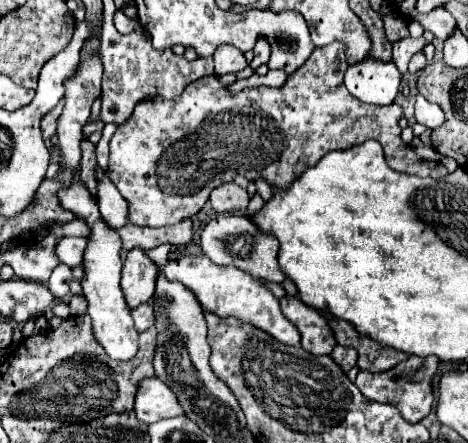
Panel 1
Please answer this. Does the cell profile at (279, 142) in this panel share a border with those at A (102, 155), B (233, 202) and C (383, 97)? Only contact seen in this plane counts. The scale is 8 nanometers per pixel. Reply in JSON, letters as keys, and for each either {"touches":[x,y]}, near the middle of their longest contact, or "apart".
{"A":{"touches":[109,149]},"B":{"touches":[215,188]},"C":{"touches":[356,97]}}

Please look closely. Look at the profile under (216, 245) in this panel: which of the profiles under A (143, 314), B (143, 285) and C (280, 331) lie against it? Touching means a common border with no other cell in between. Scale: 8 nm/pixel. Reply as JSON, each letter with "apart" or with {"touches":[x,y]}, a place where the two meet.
{"A":"apart","B":"apart","C":{"touches":[231,265]}}

